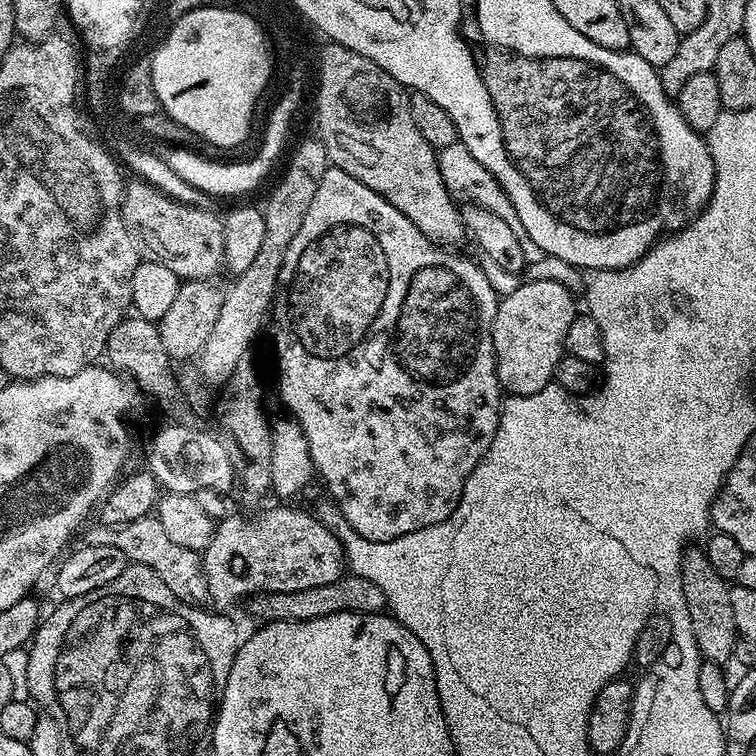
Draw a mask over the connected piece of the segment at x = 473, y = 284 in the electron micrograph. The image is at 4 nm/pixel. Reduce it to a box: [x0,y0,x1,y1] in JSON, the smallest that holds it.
[270,166,502,542]

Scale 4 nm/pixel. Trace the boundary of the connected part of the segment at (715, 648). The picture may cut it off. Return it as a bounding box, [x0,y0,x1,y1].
[680,547,738,666]

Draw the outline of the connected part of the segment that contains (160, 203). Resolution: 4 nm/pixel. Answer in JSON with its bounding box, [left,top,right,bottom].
[120,182,224,282]

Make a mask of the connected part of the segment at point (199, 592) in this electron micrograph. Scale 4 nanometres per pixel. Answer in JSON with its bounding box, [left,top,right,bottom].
[82,514,208,602]

